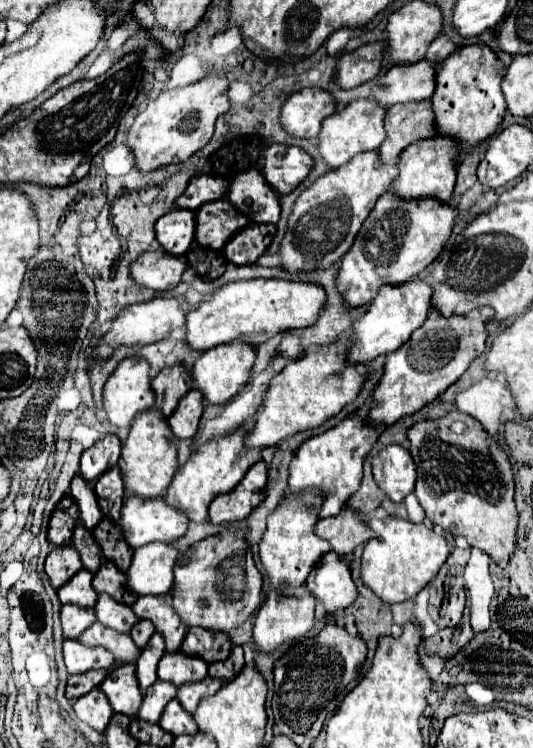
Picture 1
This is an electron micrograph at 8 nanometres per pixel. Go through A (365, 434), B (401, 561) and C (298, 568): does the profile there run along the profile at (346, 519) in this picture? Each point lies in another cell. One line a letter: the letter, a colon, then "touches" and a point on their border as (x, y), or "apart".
A: touches (334, 515)
B: touches (370, 532)
C: touches (321, 538)

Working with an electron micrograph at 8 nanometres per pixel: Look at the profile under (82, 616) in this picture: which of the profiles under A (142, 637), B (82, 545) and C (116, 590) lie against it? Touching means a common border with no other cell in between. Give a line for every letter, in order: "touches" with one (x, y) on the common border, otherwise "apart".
A: apart
B: apart
C: apart

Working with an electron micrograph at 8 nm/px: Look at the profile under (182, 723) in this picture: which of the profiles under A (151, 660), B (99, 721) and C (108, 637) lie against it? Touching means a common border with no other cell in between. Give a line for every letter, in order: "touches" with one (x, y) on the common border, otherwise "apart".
A: apart
B: apart
C: apart

